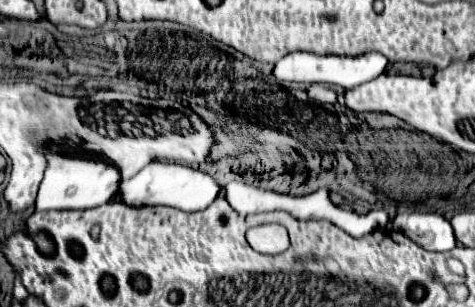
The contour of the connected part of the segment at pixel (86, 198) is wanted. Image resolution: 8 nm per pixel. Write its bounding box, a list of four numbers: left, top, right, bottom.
[35,136,121,210]

